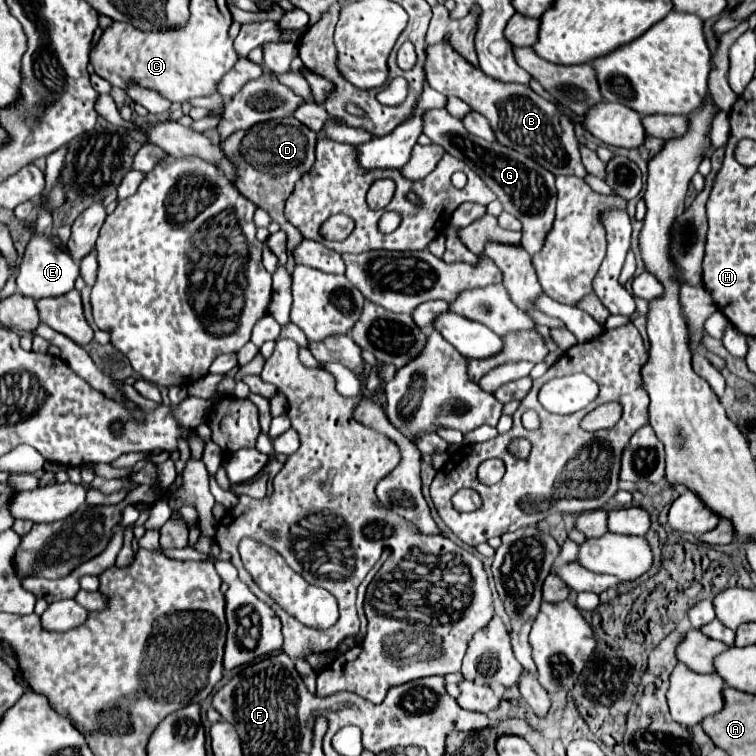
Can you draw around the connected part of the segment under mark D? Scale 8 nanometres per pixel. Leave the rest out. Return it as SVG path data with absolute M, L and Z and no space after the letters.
M291 115L283 119L257 123L247 131L233 133L225 143L221 143L223 151L237 165L239 171L239 179L235 183L237 191L249 201L253 201L257 207L265 209L271 215L271 219L281 225L281 229L287 233L289 251L297 243L301 243L301 233L283 217L283 209L293 185L315 163L315 143L317 143L317 135L309 131L309 127L305 127L303 123L297 123L297 119Z

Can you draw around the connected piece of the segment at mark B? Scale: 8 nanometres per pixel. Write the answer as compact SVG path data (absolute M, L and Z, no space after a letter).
M441 41L437 45L427 47L425 73L427 73L427 83L435 91L443 93L445 97L455 95L461 101L465 101L473 111L481 113L489 121L495 139L501 145L537 161L553 175L585 177L587 171L581 163L579 141L575 137L573 121L565 117L553 103L539 97L527 85L503 83L499 79L485 75L481 67L475 67L467 59L463 59L449 41Z

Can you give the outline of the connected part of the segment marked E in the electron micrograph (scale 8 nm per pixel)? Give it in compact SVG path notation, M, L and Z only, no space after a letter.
M39 207L37 235L31 237L31 241L29 241L29 245L25 249L19 273L17 273L17 289L23 295L27 295L27 297L31 297L35 301L45 299L45 297L59 297L59 295L69 293L75 287L75 279L79 277L79 263L73 261L61 249L53 247L53 243L49 243L49 239L45 239L45 235L51 235L51 231L53 231L51 211L47 207Z

